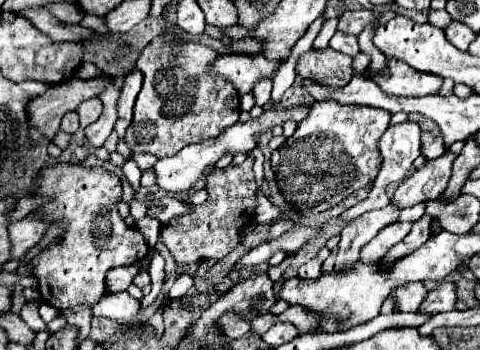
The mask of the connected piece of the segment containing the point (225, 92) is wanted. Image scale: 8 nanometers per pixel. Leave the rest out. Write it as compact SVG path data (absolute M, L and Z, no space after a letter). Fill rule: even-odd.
M172 32L154 38L142 50L136 68L144 74L144 86L136 98L134 120L124 138L130 150L150 152L158 158L174 156L184 146L214 138L238 122L240 98L236 88L220 76L206 74L208 62L216 56L216 50L176 38ZM178 40L184 42L180 50L172 46Z

